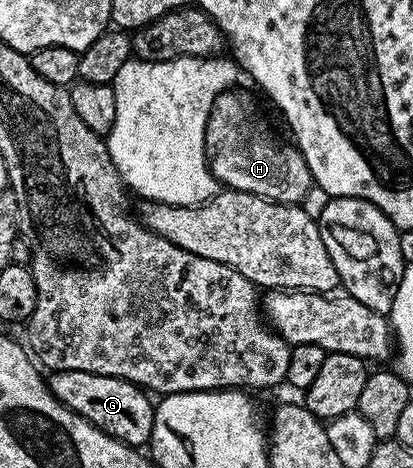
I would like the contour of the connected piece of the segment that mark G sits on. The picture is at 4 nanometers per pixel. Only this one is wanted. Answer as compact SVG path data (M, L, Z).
M86 370L52 372L46 383L54 398L62 402L62 406L86 418L86 422L90 422L110 438L137 450L143 449L151 441L156 410L153 401L148 401L150 396L145 389L122 378L90 374Z

